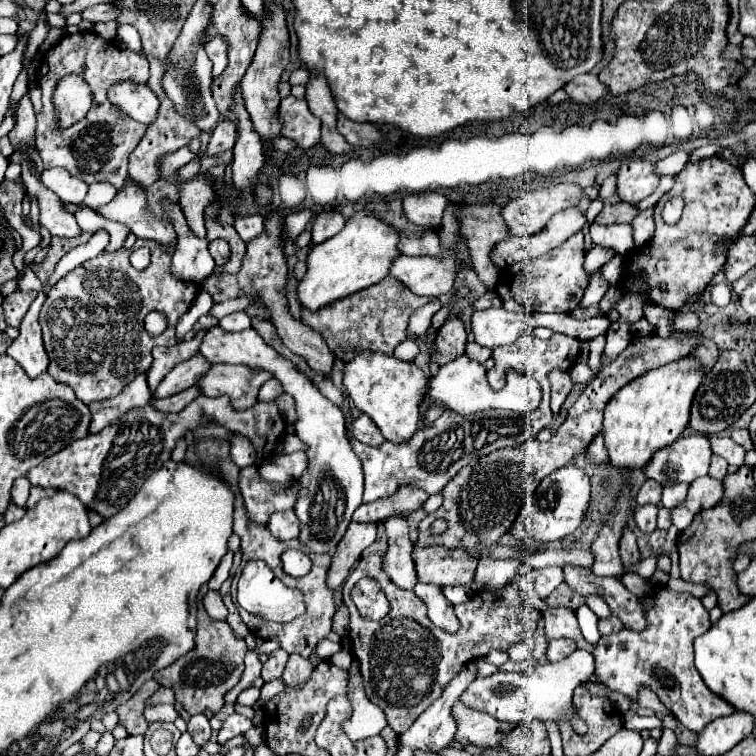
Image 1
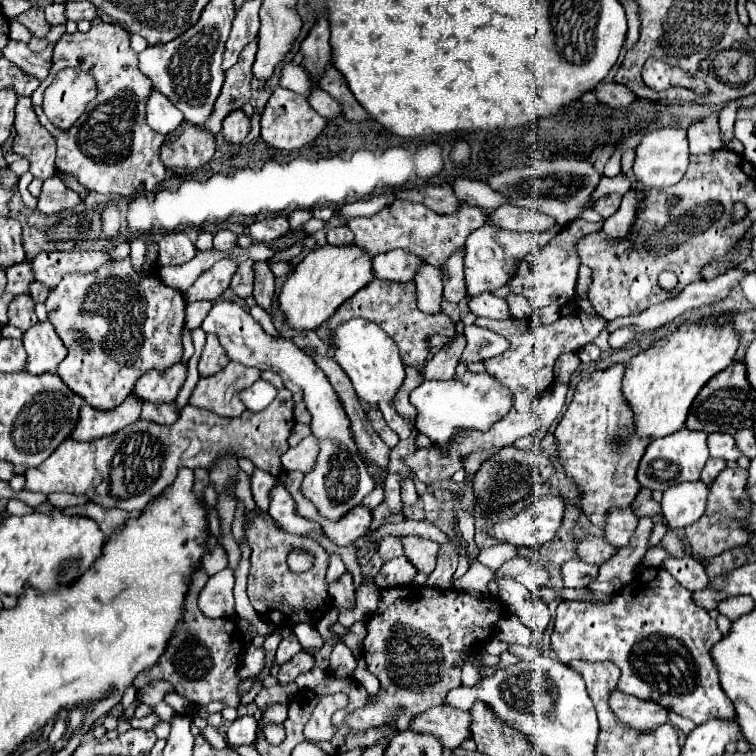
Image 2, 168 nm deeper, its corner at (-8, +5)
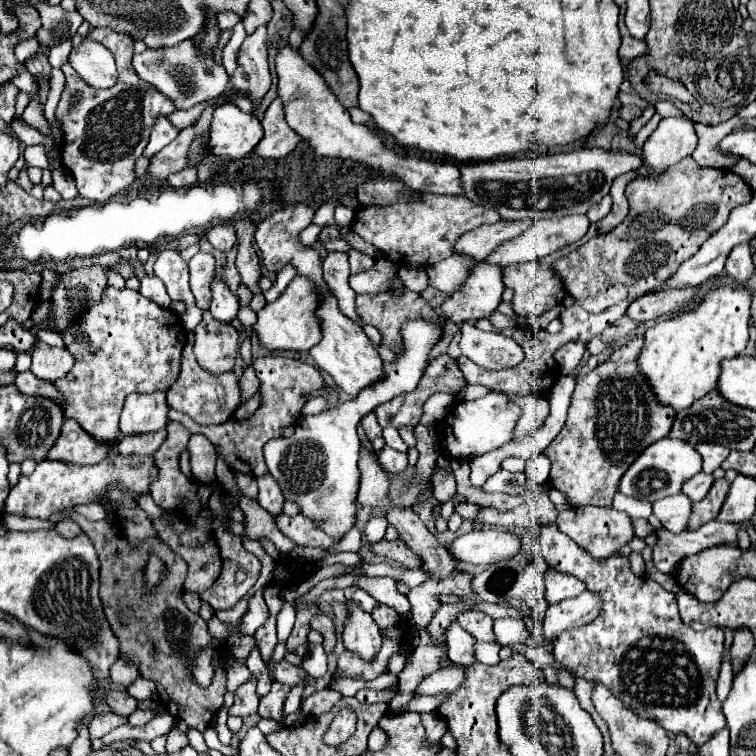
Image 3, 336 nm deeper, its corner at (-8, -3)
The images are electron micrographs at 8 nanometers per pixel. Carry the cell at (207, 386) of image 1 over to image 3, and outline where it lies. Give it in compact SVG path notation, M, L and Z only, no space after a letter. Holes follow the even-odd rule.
M186 342L181 358L181 374L167 390L167 404L179 412L185 412L197 424L223 424L239 406L239 380L233 372L211 374L197 364L193 344Z

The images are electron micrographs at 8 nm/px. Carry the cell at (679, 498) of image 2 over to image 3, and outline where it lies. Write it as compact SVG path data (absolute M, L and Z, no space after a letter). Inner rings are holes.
M675 494L669 498L661 498L653 502L653 514L669 532L681 532L687 528L687 520L691 514L691 500L683 494Z

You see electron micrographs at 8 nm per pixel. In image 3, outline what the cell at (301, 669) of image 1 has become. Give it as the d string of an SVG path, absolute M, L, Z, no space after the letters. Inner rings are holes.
M279 660L279 662L265 662L267 668L271 670L273 678L281 684L289 684L289 686L297 686L299 682L305 680L305 670L301 666L289 664L287 660Z

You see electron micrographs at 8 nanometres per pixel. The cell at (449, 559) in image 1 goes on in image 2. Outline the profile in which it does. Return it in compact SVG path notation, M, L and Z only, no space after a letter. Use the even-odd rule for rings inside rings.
M405 536L403 546L405 546L405 556L411 560L411 564L419 572L431 574L435 570L435 562L437 562L437 554L439 554L437 542L425 540L419 536Z

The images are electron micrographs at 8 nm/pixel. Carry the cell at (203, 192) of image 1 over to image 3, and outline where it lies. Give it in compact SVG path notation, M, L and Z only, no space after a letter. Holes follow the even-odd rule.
M197 252L189 260L189 274L191 274L191 292L197 300L197 306L201 310L207 310L211 304L211 292L209 292L209 282L213 280L211 276L215 274L215 258L213 254L203 254Z

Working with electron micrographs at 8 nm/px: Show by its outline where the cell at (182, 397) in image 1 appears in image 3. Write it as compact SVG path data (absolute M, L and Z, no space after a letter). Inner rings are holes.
M159 430L155 434L135 434L135 436L125 436L117 444L117 452L121 456L153 456L159 446L165 440L165 430Z

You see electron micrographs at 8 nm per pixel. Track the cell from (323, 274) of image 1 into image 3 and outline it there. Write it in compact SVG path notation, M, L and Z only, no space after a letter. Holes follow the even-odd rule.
M295 276L275 302L265 304L261 312L257 312L257 322L253 324L253 330L257 334L259 346L265 350L293 350L293 352L305 352L311 346L315 346L321 340L321 328L315 316L317 306L319 296L313 284L301 276Z

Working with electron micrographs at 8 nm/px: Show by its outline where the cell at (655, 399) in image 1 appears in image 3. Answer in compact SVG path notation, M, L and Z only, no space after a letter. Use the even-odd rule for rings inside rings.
M717 284L717 288L709 290L703 300L685 312L679 312L671 320L657 320L651 328L645 330L645 346L639 356L641 372L647 376L653 392L659 402L665 406L673 406L677 412L689 408L697 398L703 398L717 384L717 376L721 372L721 360L735 358L741 354L749 342L749 310L751 310L751 292L747 286L727 286Z

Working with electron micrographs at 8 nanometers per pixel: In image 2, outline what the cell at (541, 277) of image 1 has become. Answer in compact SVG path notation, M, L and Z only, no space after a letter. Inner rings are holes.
M581 218L569 222L563 226L563 230L541 250L529 254L525 260L521 260L517 274L513 280L509 280L509 286L513 294L521 294L529 300L533 308L545 308L545 306L565 306L575 298L575 286L577 286L577 272L579 272L579 258L577 258L577 240L581 236L591 234L591 230L599 230L599 224L589 224Z

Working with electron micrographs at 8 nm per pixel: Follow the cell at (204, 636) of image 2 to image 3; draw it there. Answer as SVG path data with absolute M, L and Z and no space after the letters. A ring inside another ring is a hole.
M75 510L65 512L71 516L73 522L77 522L83 528L83 532L91 538L97 550L101 562L101 600L105 606L105 616L109 618L109 624L121 642L121 656L133 660L139 668L139 674L155 682L157 694L173 718L179 718L187 722L191 728L205 732L205 710L209 714L215 714L221 708L227 690L225 672L217 666L221 652L215 654L215 676L209 688L197 686L185 668L187 662L195 658L199 650L211 642L207 622L199 614L189 612L181 600L187 564L181 560L181 556L175 554L173 564L167 568L165 578L159 584L159 590L155 590L153 596L141 596L141 584L133 582L141 582L143 578L143 572L137 572L137 564L143 564L145 550L139 548L131 552L127 538L117 522L89 522Z

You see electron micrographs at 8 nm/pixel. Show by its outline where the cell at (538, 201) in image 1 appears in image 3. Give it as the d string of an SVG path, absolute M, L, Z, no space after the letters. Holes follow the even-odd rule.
M501 220L497 224L485 224L485 226L473 228L473 230L465 232L457 240L455 252L461 254L461 256L469 256L469 258L473 258L477 262L483 262L499 244L519 236L529 226L531 224L527 224L527 222L507 222L507 220Z

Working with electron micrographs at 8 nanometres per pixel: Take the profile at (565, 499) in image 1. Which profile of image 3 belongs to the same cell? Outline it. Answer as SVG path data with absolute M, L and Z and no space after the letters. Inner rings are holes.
M473 530L469 534L461 534L447 546L447 552L455 560L473 566L495 564L497 560L515 556L519 550L521 540L505 530Z

